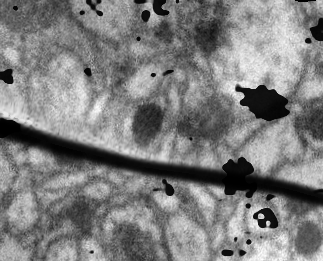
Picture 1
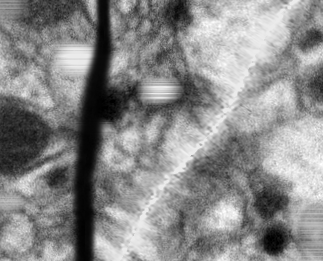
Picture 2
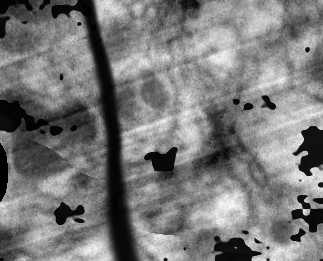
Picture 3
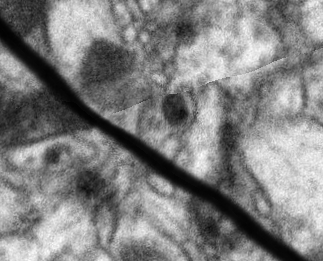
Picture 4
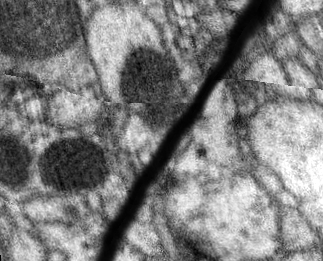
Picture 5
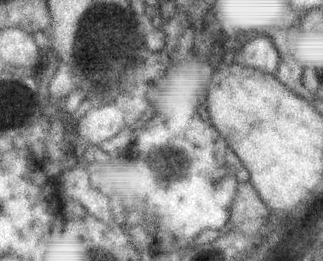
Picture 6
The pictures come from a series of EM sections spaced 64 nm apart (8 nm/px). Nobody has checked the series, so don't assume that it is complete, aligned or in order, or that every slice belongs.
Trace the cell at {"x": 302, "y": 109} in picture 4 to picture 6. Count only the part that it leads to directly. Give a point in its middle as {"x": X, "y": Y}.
{"x": 260, "y": 53}

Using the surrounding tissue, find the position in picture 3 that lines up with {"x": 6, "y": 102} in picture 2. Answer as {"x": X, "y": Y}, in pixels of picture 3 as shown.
{"x": 17, "y": 95}

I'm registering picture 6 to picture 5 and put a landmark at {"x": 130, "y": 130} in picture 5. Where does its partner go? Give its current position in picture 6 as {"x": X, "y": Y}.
{"x": 63, "y": 74}

